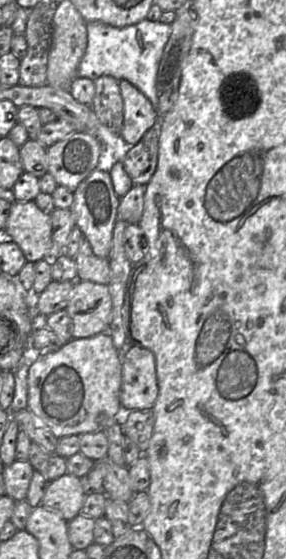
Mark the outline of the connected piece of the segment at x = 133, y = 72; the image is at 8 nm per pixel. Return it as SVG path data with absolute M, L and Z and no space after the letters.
M144 19L133 25L113 27L102 22L92 21L87 22L87 34L87 49L79 63L76 78L89 78L94 81L100 76L111 76L118 81L127 80L150 100L157 111L159 100L156 94L156 76L165 45L171 34L171 24Z

